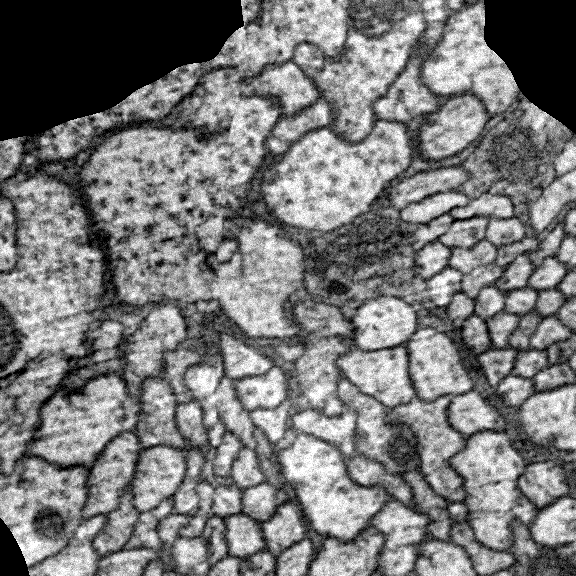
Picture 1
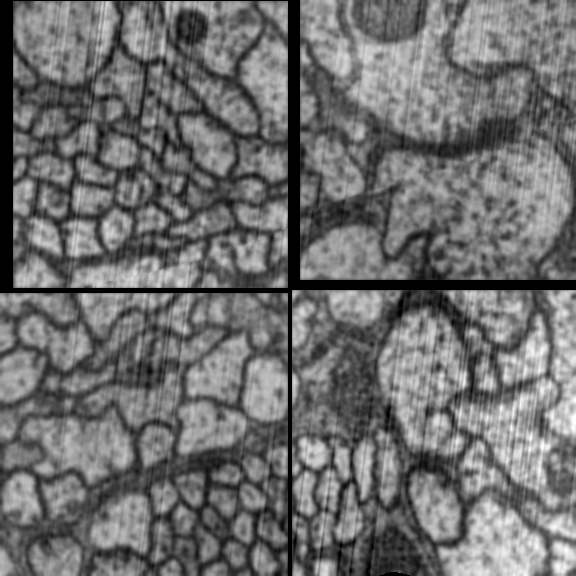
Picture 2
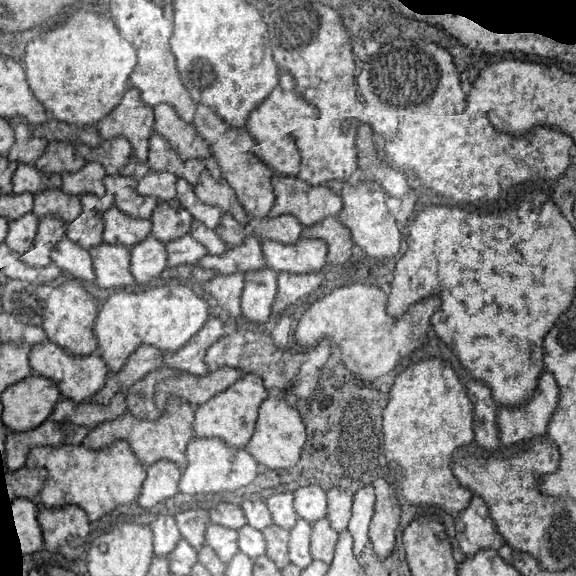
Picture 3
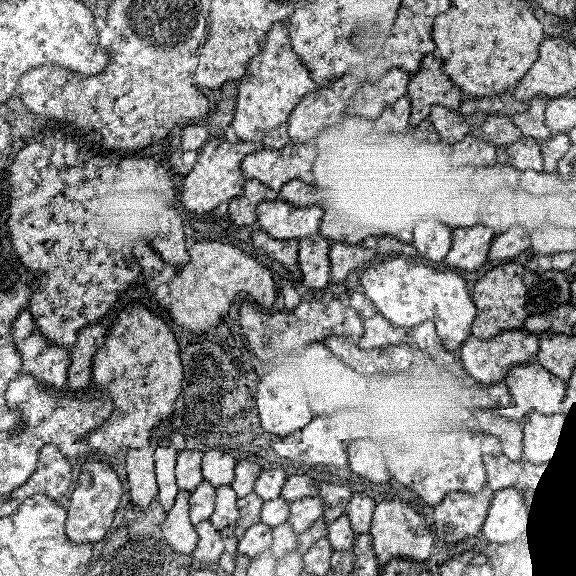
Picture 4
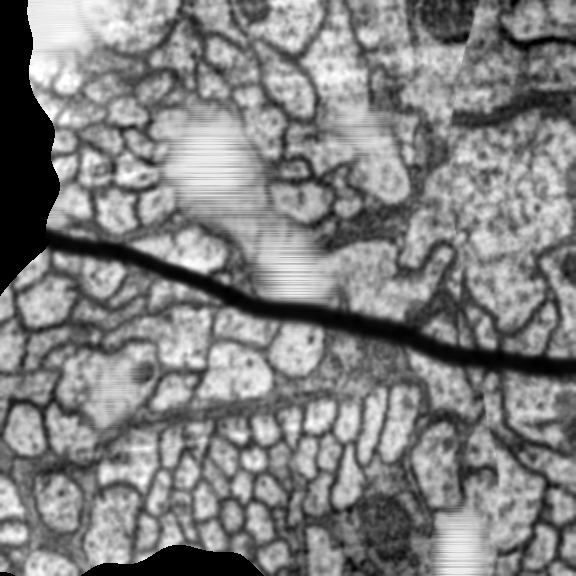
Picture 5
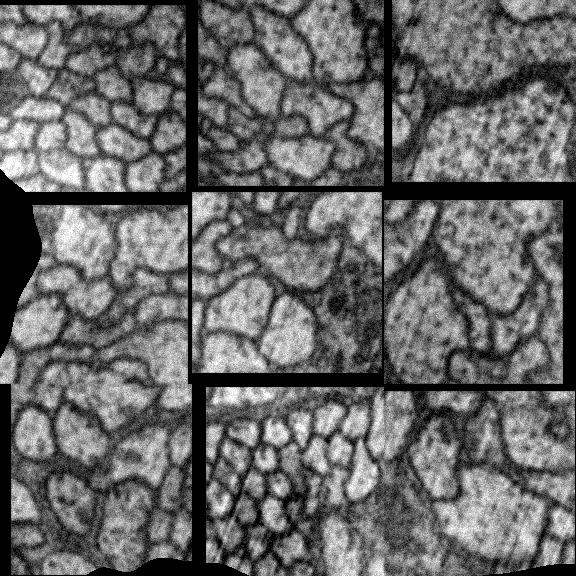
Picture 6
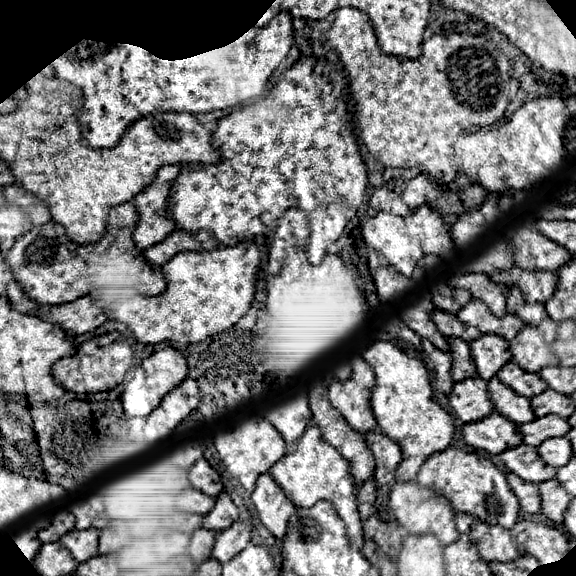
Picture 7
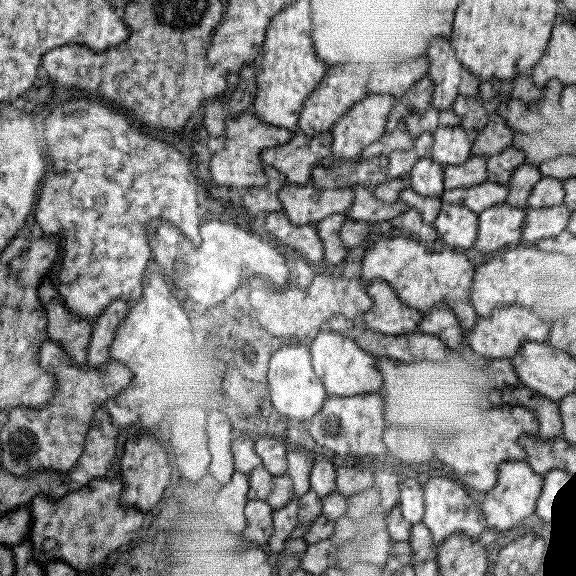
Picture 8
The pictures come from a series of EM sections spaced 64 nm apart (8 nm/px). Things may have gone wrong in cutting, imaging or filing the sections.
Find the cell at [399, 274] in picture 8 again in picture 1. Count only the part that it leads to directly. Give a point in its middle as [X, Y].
[331, 502]

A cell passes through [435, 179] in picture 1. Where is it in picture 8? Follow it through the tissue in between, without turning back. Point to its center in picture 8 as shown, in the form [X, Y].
[188, 442]

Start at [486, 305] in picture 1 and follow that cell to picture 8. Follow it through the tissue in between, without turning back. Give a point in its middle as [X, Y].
[334, 505]

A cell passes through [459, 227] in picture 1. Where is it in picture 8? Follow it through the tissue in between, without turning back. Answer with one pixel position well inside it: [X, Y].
[260, 482]

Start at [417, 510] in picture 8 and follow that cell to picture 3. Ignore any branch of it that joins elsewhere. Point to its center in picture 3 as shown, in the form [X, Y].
[166, 532]

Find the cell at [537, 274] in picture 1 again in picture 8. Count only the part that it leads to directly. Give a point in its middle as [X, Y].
[319, 556]

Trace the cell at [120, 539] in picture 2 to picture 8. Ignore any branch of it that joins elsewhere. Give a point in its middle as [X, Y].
[447, 509]

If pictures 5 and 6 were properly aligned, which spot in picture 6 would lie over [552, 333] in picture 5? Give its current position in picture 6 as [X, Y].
[544, 318]

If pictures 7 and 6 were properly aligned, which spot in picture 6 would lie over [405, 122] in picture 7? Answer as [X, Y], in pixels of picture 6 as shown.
[457, 41]

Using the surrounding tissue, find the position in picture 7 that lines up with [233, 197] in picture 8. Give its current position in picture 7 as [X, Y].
[375, 257]

